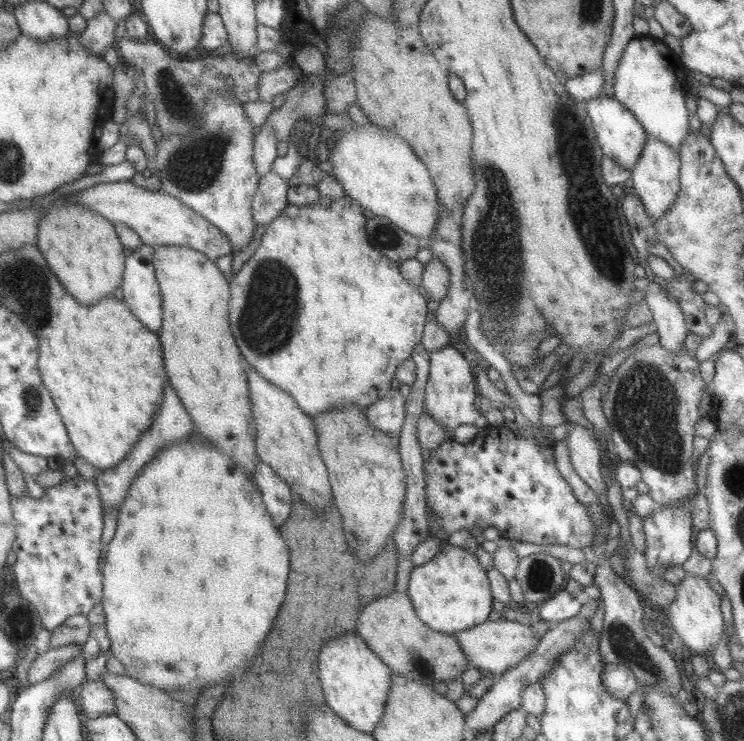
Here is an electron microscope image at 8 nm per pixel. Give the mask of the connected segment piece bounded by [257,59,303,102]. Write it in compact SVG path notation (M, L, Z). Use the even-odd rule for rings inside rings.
M286 59L281 71L260 74L257 88L259 100L271 102L277 94L290 90L302 77L297 64L292 59Z

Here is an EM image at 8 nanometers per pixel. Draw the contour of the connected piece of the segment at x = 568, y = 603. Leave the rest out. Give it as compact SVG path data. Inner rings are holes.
M563 587L553 596L542 601L538 614L547 624L557 624L576 616L581 604Z

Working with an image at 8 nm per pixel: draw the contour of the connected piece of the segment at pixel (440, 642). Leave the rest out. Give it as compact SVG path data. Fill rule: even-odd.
M393 591L376 597L366 602L357 614L355 633L395 675L432 685L459 677L470 667L453 635L435 632L419 621L406 592Z

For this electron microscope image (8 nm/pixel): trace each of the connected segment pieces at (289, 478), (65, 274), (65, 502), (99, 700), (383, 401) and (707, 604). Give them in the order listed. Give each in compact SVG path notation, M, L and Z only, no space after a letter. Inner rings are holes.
M246 366L247 386L249 388L249 402L251 402L251 416L255 422L255 452L260 461L271 467L284 484L291 488L291 495L300 498L306 506L315 512L325 512L332 504L332 493L328 481L328 472L318 452L317 434L312 418L307 416L295 403L287 392L275 387L263 379L253 367Z
M50 203L37 223L36 245L51 273L79 304L95 303L113 294L122 284L126 256L114 224L87 207L77 203Z
M77 474L72 478L61 479L60 484L44 489L39 499L27 496L16 498L10 496L12 524L15 532L12 551L17 556L11 567L16 591L23 600L39 614L42 628L53 631L69 616L79 615L87 617L93 604L102 599L102 572L99 556L101 556L101 534L103 530L102 503L96 488L95 480L89 481Z
M102 680L87 681L79 691L79 706L89 719L115 713L115 700Z
M391 389L385 396L365 407L365 419L375 429L399 434L404 421L404 402L401 393L397 389Z
M686 574L682 583L675 585L675 599L665 608L673 630L675 644L688 649L689 654L707 655L713 652L724 631L723 618L719 611L719 595L707 585L706 577Z

